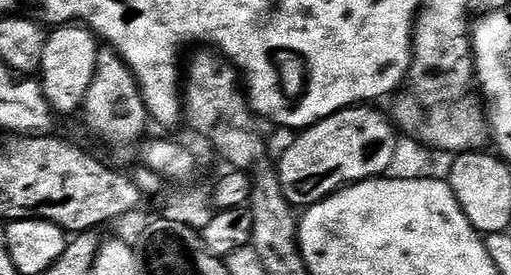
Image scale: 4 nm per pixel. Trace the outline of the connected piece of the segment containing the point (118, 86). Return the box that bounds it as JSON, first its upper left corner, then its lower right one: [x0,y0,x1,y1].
[83,47,150,145]

